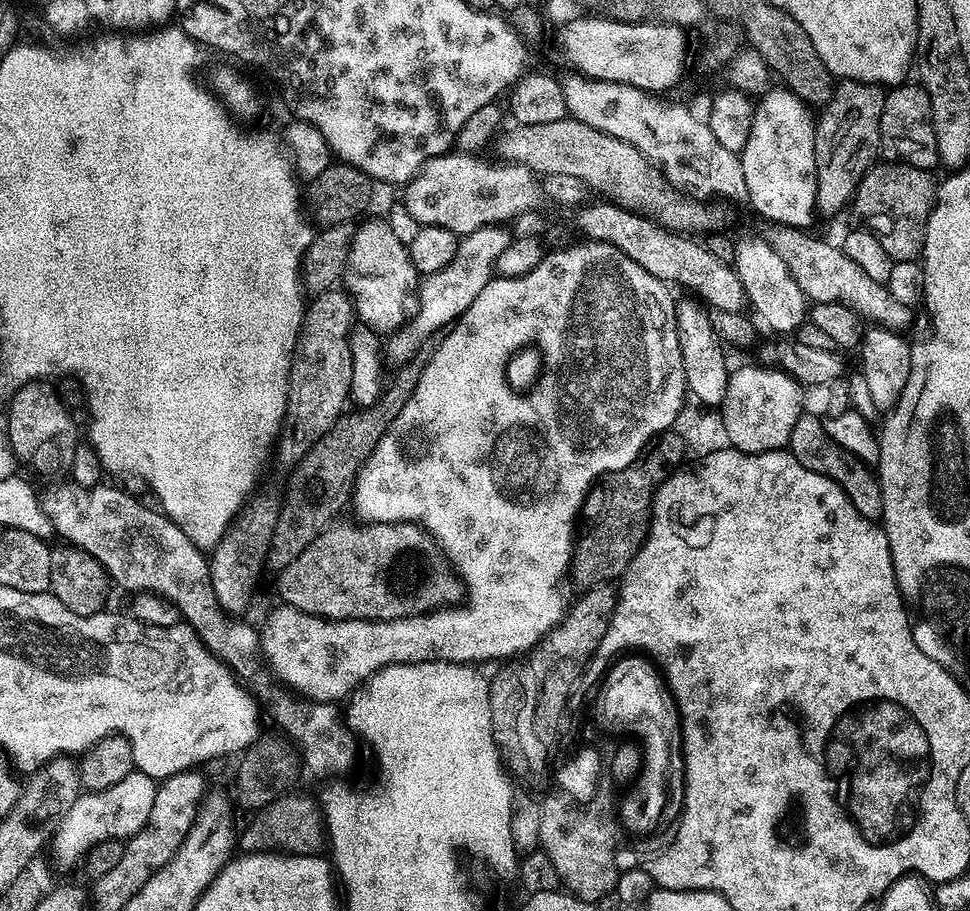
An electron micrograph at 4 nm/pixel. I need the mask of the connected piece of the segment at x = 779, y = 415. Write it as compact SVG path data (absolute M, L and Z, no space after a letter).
M744 364L728 373L724 401L718 411L725 423L731 447L739 452L779 452L787 449L790 430L805 411L797 380L773 366Z

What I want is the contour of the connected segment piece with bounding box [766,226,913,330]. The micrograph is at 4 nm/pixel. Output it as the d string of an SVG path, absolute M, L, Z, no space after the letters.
M776 226L771 230L773 232L767 233L766 239L789 268L794 282L804 291L809 301L819 304L847 304L861 317L869 316L872 319L870 321L893 330L904 330L911 322L913 309L898 302L898 298L890 294L887 284L874 282L874 278L869 278L858 265L850 262L843 247L836 245L835 248L834 245L827 244L816 236L808 236L812 234L797 228Z

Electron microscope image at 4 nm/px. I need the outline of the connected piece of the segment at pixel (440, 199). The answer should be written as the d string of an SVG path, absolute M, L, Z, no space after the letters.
M459 150L444 153L428 160L405 185L406 192L402 196L402 202L421 227L437 225L457 236L465 236L486 225L504 224L513 221L522 213L539 211L542 208L541 204L545 203L546 197L542 191L541 181L525 164L505 160L492 163L482 157L483 155L477 153Z

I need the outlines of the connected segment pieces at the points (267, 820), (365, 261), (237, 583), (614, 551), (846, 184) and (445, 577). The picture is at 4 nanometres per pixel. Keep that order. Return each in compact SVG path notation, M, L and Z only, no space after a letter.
M294 793L280 796L266 807L255 811L253 815L255 817L243 830L241 836L239 833L236 840L243 853L251 854L280 849L289 855L317 855L323 849L323 817L317 803L315 806L308 797Z
M387 219L372 220L364 225L359 225L355 231L352 242L352 252L349 254L347 271L356 281L350 287L354 297L354 312L359 323L371 332L385 334L384 332L399 333L400 329L412 319L418 307L418 273L412 255L408 253L408 245L398 240L388 225Z
M255 500L228 526L223 538L211 549L208 561L217 604L221 611L232 618L243 617L243 612L252 604L252 595L260 584L260 575L266 572L268 549L276 522L277 501Z
M669 430L655 437L643 459L607 477L609 486L616 488L616 492L605 494L604 513L601 514L600 521L585 536L583 533L579 537L574 550L574 576L576 572L578 583L591 586L609 578L623 577L634 554L638 554L648 536L648 524L652 520L652 500L656 497L657 487L685 463L684 458L686 459L686 451L682 438Z
M840 80L835 85L832 97L823 105L824 112L815 121L814 134L814 166L816 167L816 207L821 213L836 212L839 208L848 208L853 193L856 192L856 183L861 176L877 163L881 155L880 143L880 115L886 92L881 85L867 84L861 80Z
M393 519L391 522L364 522L368 524L338 524L339 522L332 522L328 524L326 528L323 529L322 532L318 533L318 535L314 538L312 542L309 543L308 546L296 558L294 558L294 562L290 562L285 569L282 569L278 572L278 578L280 581L277 582L276 588L280 591L280 596L285 605L290 608L297 608L298 610L302 610L306 614L310 614L311 616L320 616L323 620L401 620L402 618L410 618L411 616L422 616L430 612L435 612L437 610L443 609L445 606L456 606L461 603L465 599L466 596L466 584L462 579L462 576L459 571L454 567L453 561L450 559L448 553L437 544L434 537L432 537L427 527L421 526L419 523L407 520L407 519Z

